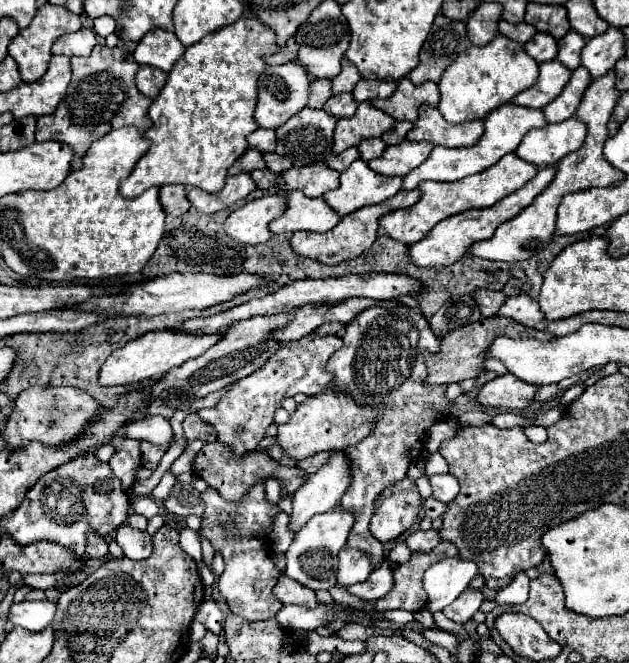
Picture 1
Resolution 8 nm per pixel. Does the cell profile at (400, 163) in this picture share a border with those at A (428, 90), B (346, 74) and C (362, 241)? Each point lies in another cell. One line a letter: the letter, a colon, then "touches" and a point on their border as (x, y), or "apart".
A: apart
B: apart
C: apart

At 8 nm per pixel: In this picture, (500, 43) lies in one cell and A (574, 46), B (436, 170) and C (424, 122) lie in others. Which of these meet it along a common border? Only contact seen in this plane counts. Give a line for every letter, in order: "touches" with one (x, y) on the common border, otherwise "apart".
A: apart
B: touches (495, 108)
C: touches (456, 123)

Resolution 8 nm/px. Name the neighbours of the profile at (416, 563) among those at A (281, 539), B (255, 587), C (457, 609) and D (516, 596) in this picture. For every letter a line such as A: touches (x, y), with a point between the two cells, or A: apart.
A: apart
B: apart
C: apart
D: apart

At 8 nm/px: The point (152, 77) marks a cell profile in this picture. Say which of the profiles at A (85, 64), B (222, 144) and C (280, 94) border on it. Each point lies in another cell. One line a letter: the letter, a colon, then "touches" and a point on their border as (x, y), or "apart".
A: touches (137, 88)
B: touches (161, 88)
C: apart

